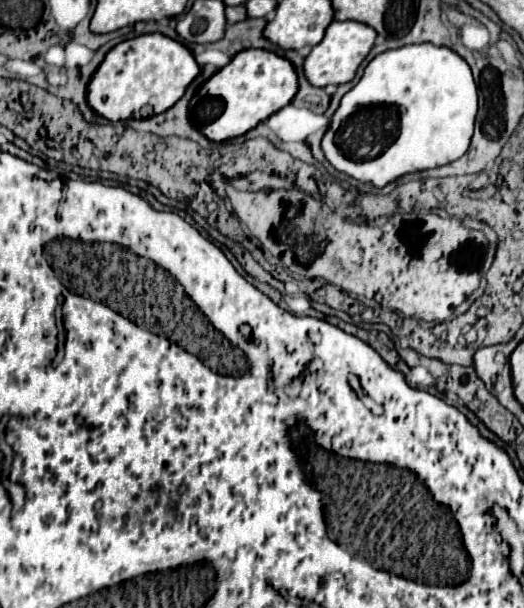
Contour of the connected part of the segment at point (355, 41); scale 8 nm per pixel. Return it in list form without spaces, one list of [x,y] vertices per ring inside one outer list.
[[[333,21],[327,31],[325,37],[319,45],[315,45],[311,49],[311,53],[305,57],[303,61],[303,71],[305,77],[311,85],[315,87],[325,87],[325,85],[341,85],[347,83],[355,77],[357,67],[361,65],[361,61],[367,57],[373,41],[375,41],[375,31],[365,25],[365,23],[357,23],[357,21]]]

